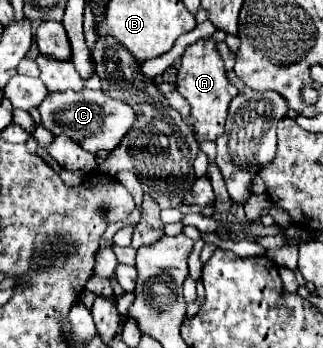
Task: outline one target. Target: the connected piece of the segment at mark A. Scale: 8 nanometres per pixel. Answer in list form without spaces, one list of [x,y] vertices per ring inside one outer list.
[[[198,40],[194,44],[190,44],[186,48],[186,52],[182,54],[182,64],[178,70],[178,80],[176,80],[176,90],[188,100],[190,108],[192,108],[192,128],[194,128],[194,136],[200,142],[206,140],[216,140],[218,136],[224,134],[224,122],[226,122],[226,114],[228,114],[228,106],[230,100],[238,94],[238,88],[232,86],[226,80],[226,70],[224,70],[224,62],[216,50],[216,42],[214,40]]]

